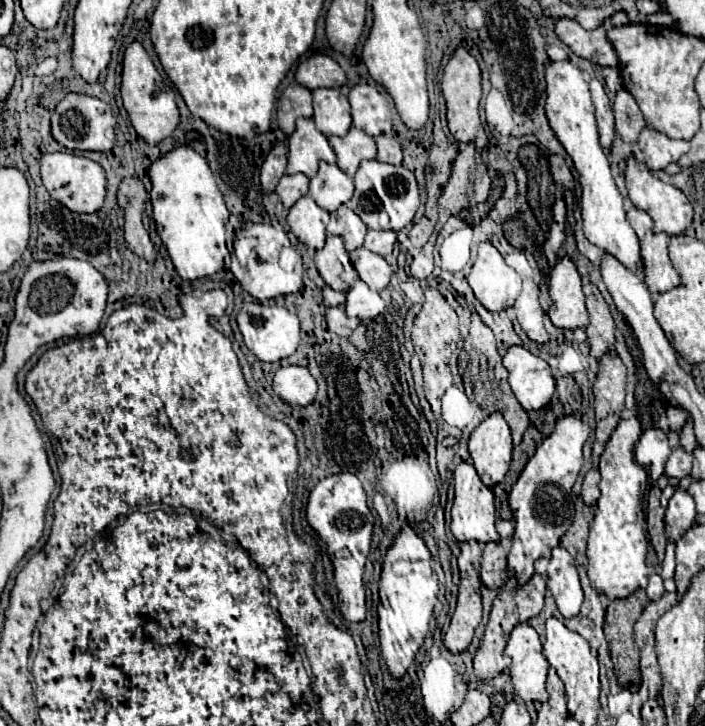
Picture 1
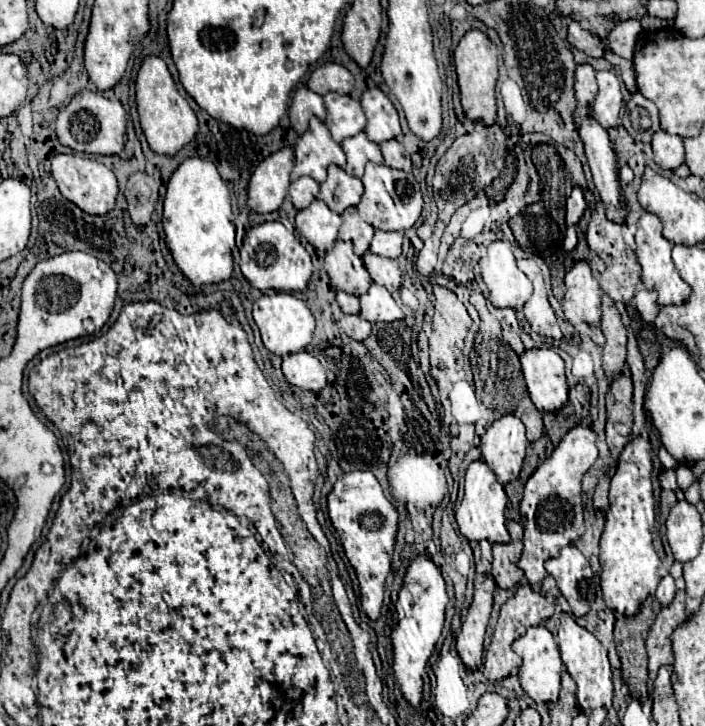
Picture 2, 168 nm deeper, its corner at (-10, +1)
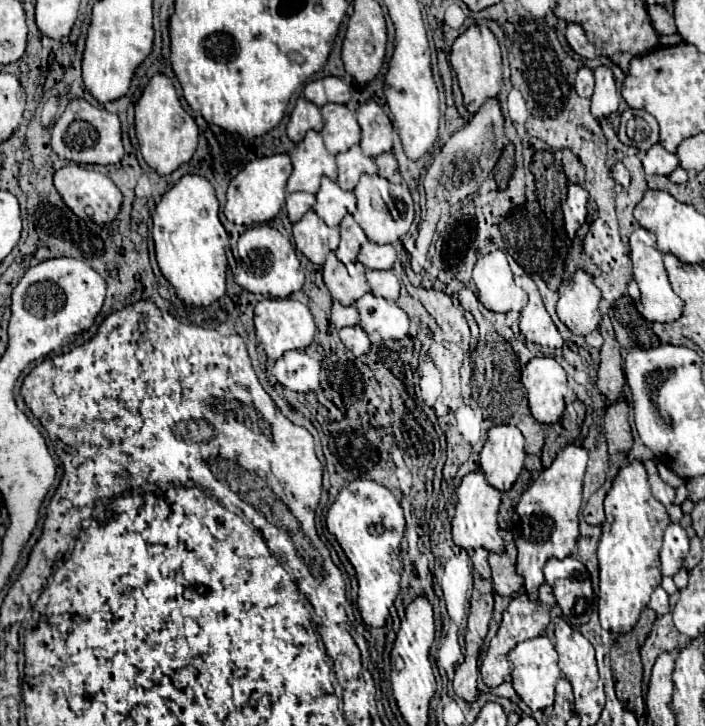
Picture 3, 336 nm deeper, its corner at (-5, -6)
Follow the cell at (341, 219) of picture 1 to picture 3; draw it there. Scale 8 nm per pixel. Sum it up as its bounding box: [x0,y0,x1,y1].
[336,214,366,264]

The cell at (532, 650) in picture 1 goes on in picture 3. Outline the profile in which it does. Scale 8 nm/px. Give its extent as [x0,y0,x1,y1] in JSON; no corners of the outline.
[508,636,562,710]

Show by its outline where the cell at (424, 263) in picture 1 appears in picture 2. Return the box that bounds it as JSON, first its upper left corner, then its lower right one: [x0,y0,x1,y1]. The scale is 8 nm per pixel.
[415,123,505,275]

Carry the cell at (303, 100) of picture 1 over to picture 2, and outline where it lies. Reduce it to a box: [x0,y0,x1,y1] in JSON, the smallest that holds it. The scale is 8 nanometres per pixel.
[289,87,325,135]

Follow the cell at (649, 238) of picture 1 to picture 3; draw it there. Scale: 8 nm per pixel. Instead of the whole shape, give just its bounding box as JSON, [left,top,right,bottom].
[630,228,682,322]

